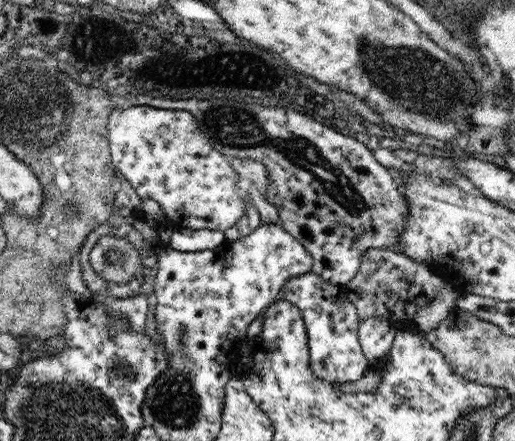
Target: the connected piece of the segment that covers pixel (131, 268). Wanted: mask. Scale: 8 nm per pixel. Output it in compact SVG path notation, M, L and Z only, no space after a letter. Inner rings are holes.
M102 235L90 253L92 268L104 278L126 284L142 266L141 254L122 235Z

